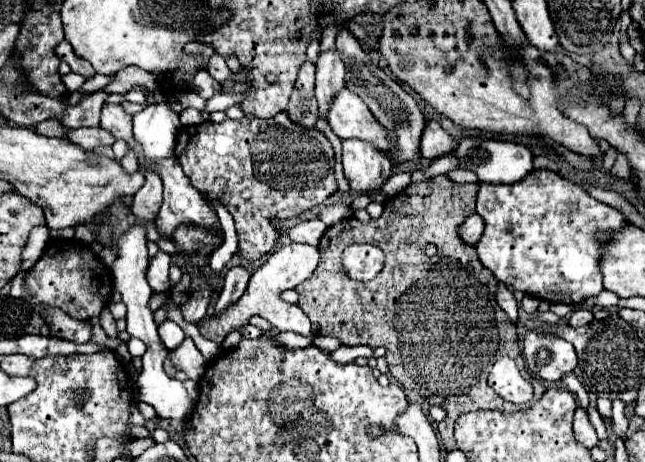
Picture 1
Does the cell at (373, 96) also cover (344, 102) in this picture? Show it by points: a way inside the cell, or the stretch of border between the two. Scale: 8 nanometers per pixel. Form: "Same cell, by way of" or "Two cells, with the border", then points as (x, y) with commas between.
Two cells, with the border (346, 86), (351, 93), (357, 94), (365, 102), (365, 105), (369, 107), (371, 113), (375, 116), (375, 119), (390, 132), (392, 137)

